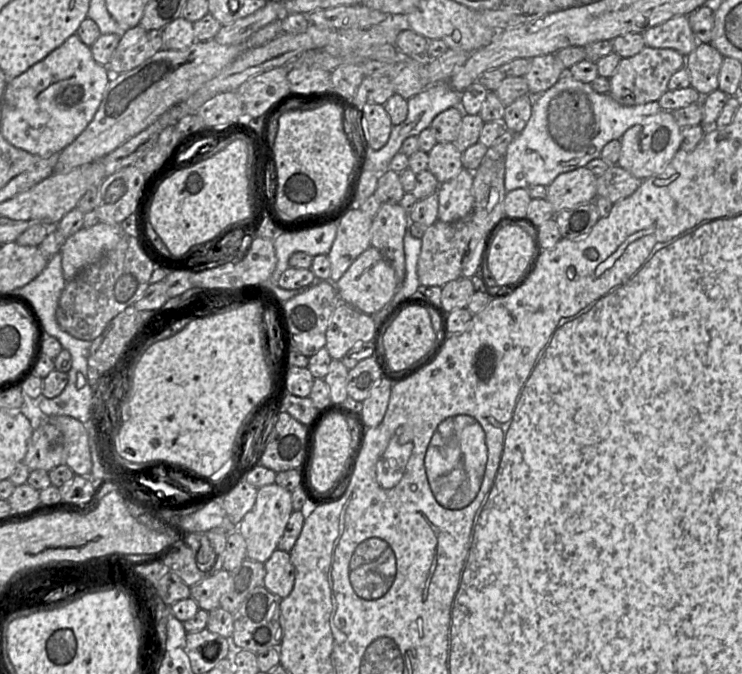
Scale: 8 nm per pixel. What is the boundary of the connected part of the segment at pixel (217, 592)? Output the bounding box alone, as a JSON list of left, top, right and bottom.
[190,569,231,611]

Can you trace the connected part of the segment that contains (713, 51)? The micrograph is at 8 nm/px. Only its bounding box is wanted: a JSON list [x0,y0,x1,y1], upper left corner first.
[685,43,723,96]

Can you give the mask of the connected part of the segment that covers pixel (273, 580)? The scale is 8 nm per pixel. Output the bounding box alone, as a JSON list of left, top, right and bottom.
[263,549,295,598]

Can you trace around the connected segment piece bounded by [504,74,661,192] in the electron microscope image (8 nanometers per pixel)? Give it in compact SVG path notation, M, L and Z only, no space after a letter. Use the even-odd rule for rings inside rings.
M568 74L538 96L533 96L531 117L525 128L509 144L504 156L504 186L507 192L530 186L548 187L559 175L573 171L601 158L602 149L613 140L620 140L624 133L643 119L661 110L658 102L637 106L617 103L609 94L595 92L590 84L583 83Z

